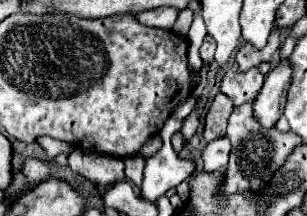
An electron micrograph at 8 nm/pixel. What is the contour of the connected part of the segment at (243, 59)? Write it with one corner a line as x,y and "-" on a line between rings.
272,30
272,38
268,38
268,46
264,50
252,50
252,46
244,44
238,54
236,54
236,62
238,62
238,70
246,72
250,68
260,66
262,62
270,62
274,52
280,48
280,40
278,40
278,30

